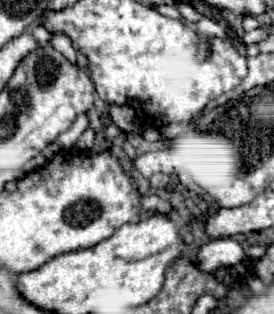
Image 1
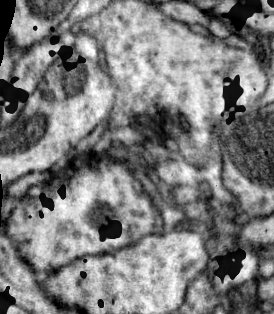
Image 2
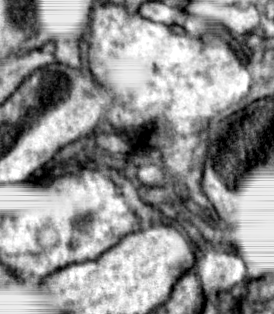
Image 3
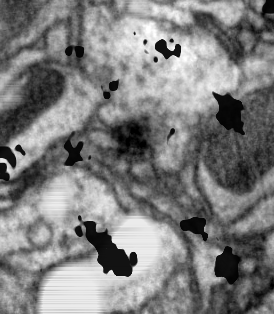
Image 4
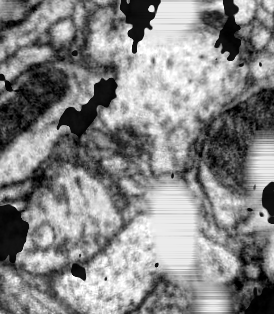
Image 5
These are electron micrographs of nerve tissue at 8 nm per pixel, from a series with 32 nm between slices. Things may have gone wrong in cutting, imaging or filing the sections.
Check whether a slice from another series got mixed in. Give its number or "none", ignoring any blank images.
none

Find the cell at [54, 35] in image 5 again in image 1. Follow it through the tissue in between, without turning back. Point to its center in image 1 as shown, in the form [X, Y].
[62, 43]

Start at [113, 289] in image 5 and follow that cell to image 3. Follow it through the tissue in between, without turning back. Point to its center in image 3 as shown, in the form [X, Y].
[128, 282]

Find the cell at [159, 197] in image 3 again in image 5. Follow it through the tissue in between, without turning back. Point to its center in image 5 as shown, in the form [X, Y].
[132, 188]

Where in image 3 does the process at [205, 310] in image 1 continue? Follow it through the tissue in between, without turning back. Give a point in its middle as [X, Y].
[218, 271]

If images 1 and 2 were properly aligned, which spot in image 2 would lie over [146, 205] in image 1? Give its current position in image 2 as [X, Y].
[172, 220]

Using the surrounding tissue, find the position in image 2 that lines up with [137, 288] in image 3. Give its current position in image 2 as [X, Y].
[153, 289]

